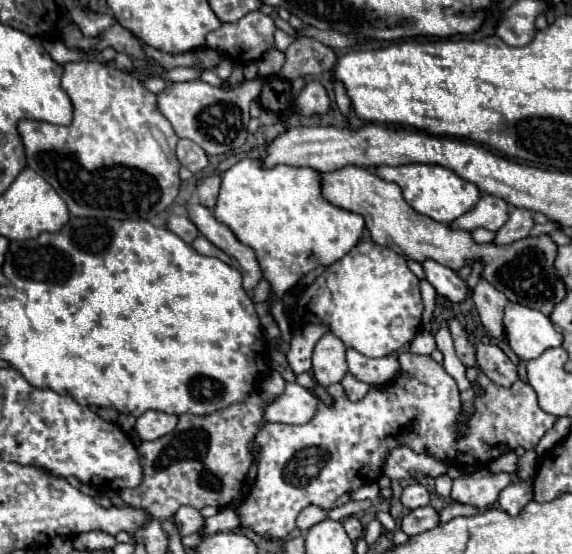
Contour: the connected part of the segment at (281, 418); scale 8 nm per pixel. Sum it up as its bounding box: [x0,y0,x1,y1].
[264,382,316,424]

